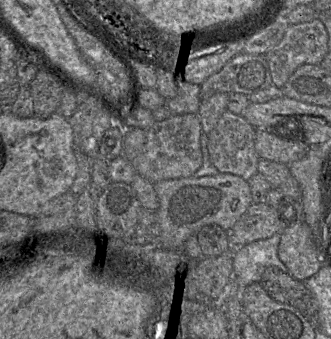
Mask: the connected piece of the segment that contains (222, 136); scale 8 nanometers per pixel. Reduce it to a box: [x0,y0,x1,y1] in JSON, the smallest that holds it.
[208,110,258,180]

